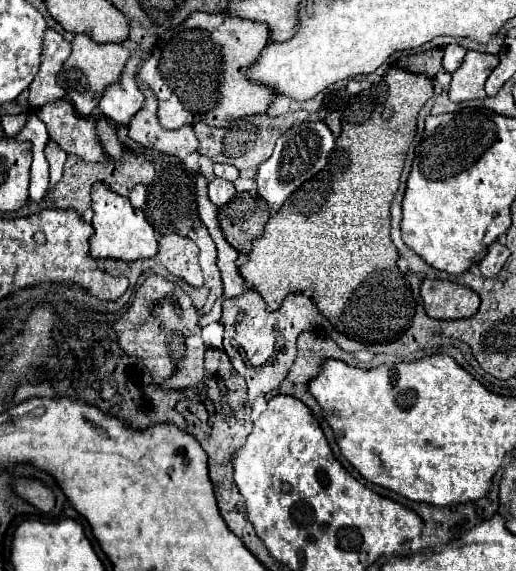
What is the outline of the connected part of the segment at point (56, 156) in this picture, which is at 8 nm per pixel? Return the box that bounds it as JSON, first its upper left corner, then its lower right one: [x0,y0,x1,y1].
[45,142,67,192]

